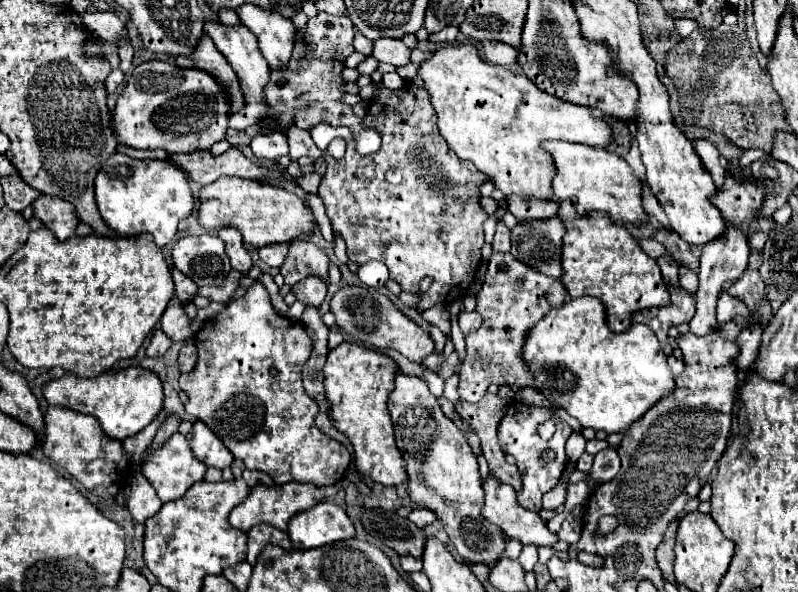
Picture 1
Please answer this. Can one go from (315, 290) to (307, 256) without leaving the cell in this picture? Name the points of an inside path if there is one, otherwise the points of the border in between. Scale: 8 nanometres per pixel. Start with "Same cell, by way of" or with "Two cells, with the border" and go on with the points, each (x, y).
Two cells, with the border (292, 287), (294, 284), (310, 276), (321, 277), (327, 284)

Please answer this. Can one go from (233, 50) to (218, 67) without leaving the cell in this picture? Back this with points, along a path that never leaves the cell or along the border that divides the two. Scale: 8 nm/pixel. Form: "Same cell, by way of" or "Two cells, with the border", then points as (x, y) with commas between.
Two cells, with the border (203, 32), (206, 32), (214, 41), (216, 48), (230, 63), (239, 80), (239, 87), (241, 87), (245, 104), (241, 111), (231, 113)

